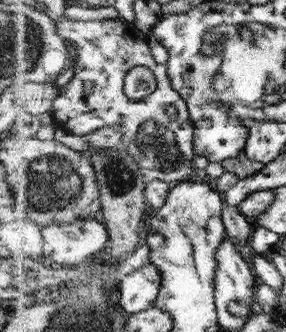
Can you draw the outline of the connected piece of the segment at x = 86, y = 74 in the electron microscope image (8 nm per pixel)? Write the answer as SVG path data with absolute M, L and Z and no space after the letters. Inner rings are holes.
M64 16L57 23L60 35L72 42L78 49L78 59L73 65L74 77L62 92L62 100L56 101L44 128L56 133L72 133L85 136L99 132L108 126L120 126L123 129L122 146L136 156L143 174L148 180L160 179L170 183L184 183L188 175L194 173L194 159L198 156L195 148L195 124L191 118L188 102L173 85L168 64L156 60L152 52L149 34L137 23L126 19L76 21ZM148 66L159 79L159 88L150 97L134 101L125 90L127 75L132 68Z

